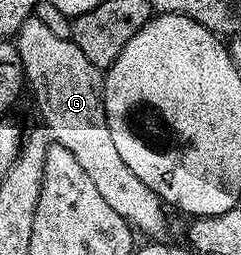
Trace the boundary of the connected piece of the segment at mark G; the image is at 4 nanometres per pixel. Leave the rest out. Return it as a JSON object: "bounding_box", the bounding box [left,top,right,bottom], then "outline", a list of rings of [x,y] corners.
{"bounding_box":[16,16,167,236],"outline":[[[31,16],[18,29],[16,45],[22,61],[25,85],[34,93],[34,102],[46,121],[44,126],[49,137],[72,152],[100,196],[104,196],[104,201],[118,215],[124,216],[124,220],[139,235],[162,236],[166,230],[167,207],[156,196],[156,192],[152,192],[152,188],[148,188],[144,180],[135,176],[132,168],[120,160],[120,152],[116,144],[112,144],[112,132],[104,112],[104,78],[92,60],[80,52],[73,40],[54,35],[36,16]]]}

